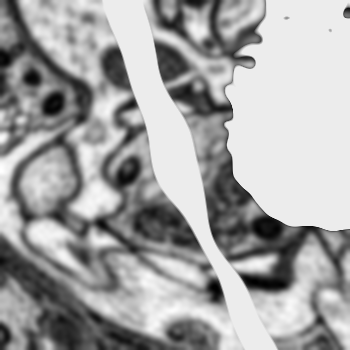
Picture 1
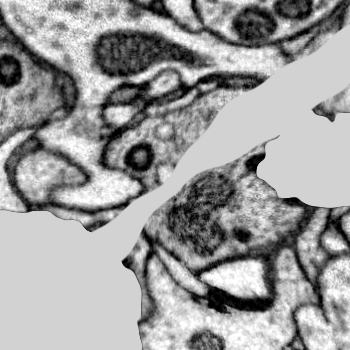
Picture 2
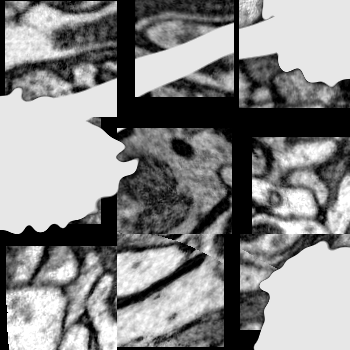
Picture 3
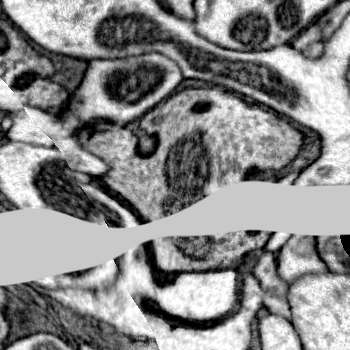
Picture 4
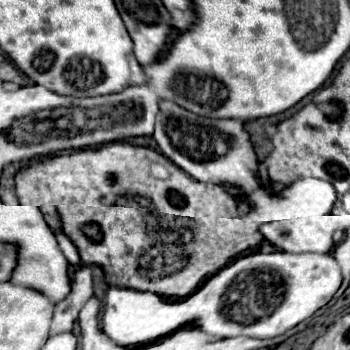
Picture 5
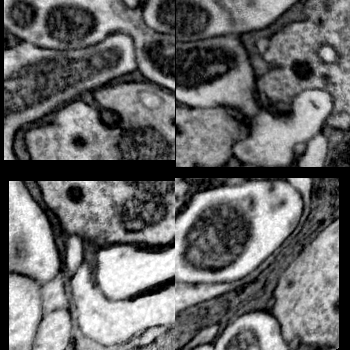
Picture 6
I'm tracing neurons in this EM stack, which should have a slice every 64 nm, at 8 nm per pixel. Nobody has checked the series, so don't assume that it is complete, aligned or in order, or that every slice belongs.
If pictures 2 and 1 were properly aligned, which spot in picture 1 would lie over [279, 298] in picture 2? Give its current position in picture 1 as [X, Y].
[301, 281]

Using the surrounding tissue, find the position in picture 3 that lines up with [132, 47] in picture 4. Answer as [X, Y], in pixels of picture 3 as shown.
[205, 12]

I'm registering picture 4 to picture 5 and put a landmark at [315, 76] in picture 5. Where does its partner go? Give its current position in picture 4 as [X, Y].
[15, 11]

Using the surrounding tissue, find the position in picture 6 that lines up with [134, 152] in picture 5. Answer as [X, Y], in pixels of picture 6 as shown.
[119, 90]

